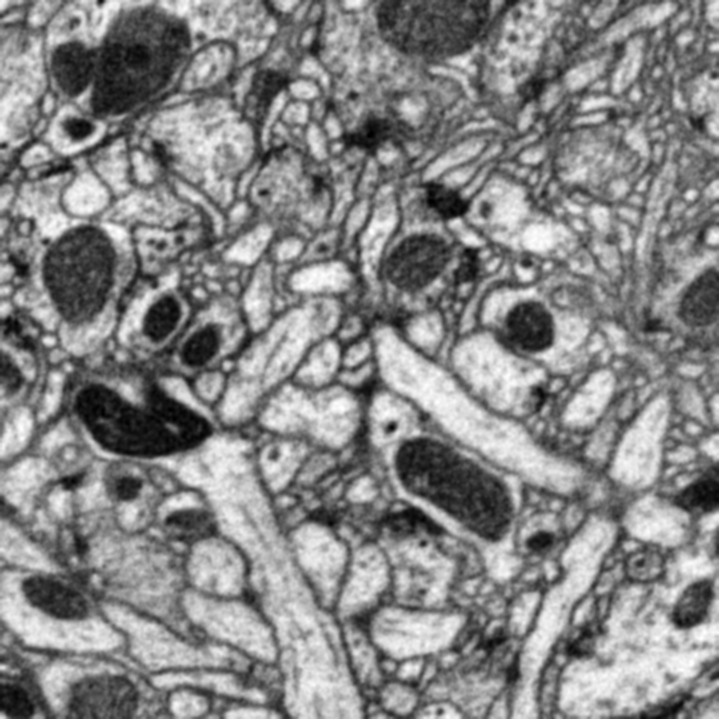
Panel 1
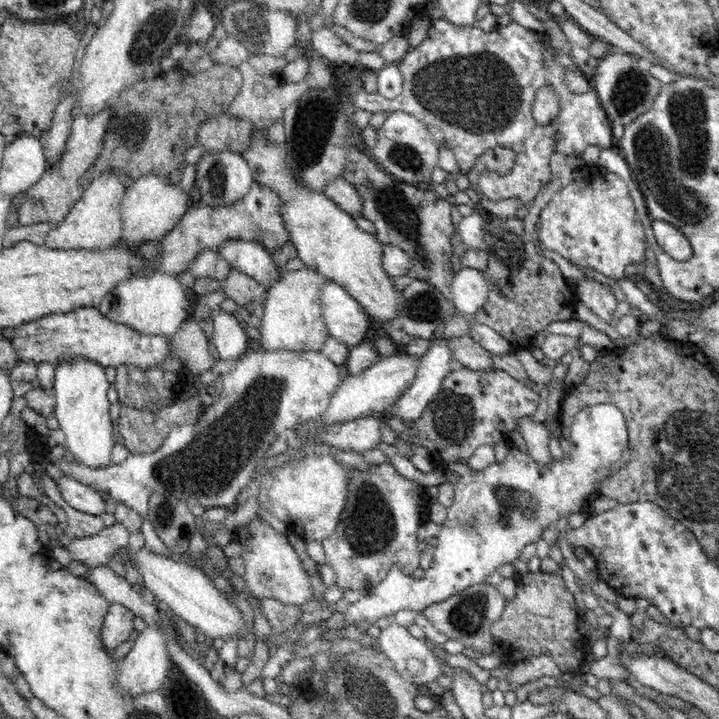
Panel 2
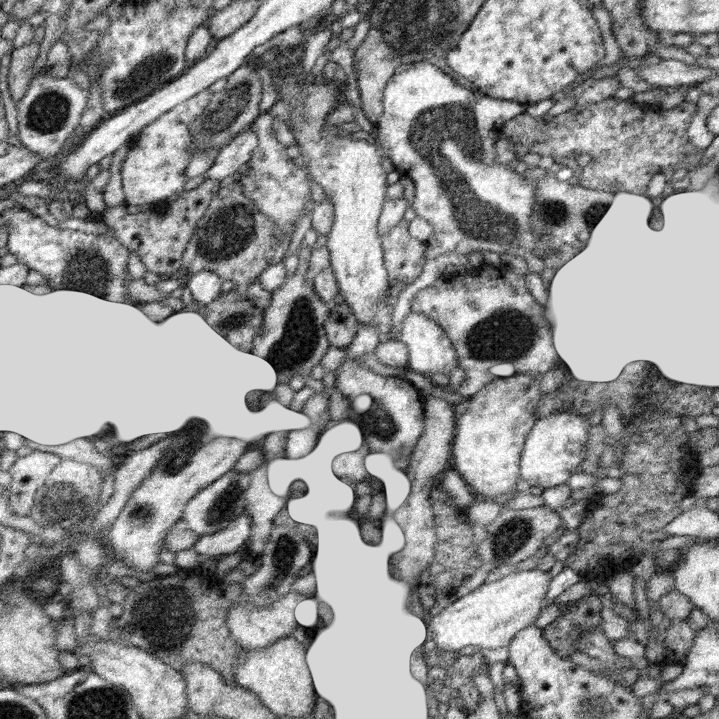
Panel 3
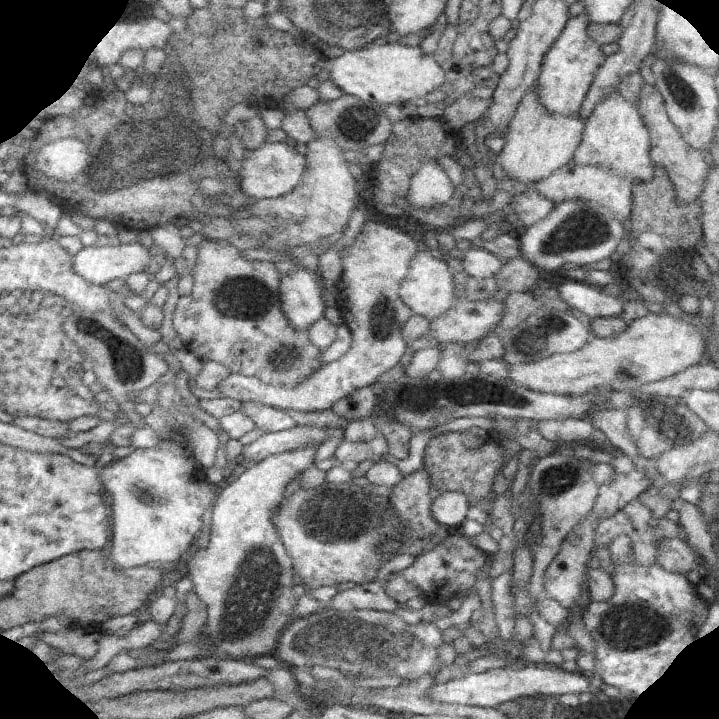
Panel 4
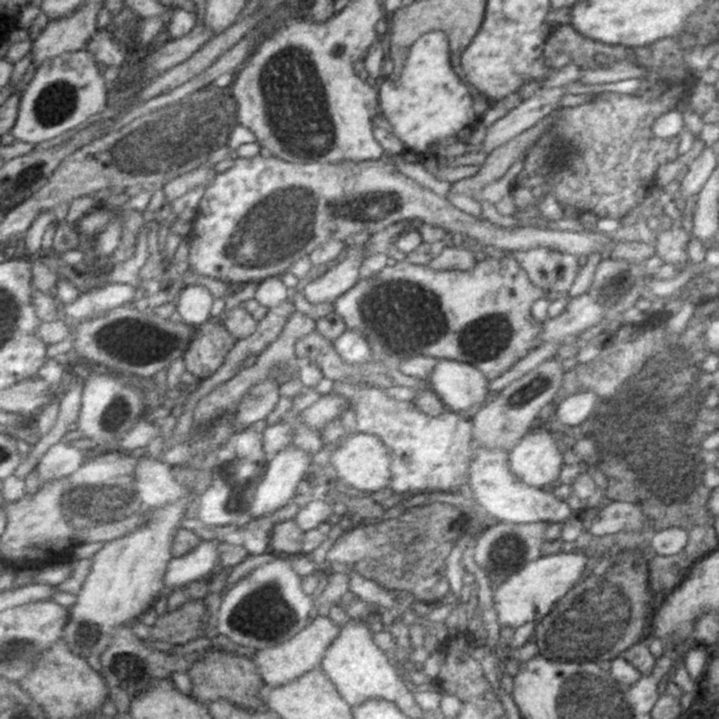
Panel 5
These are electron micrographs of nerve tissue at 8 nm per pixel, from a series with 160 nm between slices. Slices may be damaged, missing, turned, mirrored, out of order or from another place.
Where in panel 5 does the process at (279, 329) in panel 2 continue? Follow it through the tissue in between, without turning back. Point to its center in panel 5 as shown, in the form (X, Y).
(364, 462)

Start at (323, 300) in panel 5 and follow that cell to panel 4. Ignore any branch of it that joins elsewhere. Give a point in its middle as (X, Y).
(269, 442)

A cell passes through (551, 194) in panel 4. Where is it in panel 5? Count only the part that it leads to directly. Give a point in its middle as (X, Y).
(282, 664)

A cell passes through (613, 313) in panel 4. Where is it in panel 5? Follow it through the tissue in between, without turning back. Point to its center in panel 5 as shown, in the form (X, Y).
(183, 571)

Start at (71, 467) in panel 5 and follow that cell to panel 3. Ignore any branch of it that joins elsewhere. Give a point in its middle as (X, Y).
(90, 273)

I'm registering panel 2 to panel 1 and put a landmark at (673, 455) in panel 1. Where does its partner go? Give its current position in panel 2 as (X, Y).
(231, 661)

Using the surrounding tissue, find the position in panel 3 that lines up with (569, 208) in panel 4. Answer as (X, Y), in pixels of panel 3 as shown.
(288, 608)

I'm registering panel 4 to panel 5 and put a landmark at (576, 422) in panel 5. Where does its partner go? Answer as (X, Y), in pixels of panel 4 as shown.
(228, 177)

